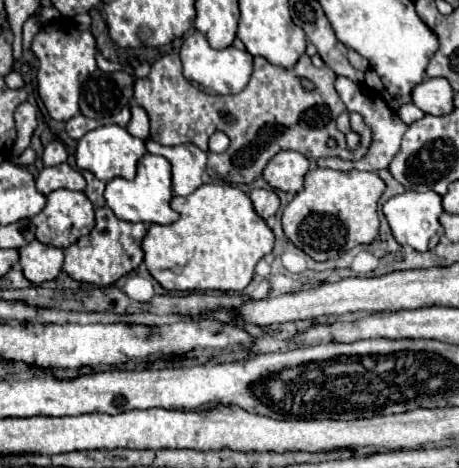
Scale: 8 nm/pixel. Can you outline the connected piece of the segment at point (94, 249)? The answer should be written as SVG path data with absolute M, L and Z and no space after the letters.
M103 206L95 212L97 224L91 230L91 234L79 238L75 244L65 248L65 264L63 270L79 282L89 282L97 286L111 286L119 278L127 276L129 272L137 270L137 266L143 262L143 248L141 242L147 234L147 224L143 222L125 222L119 220L111 208Z

